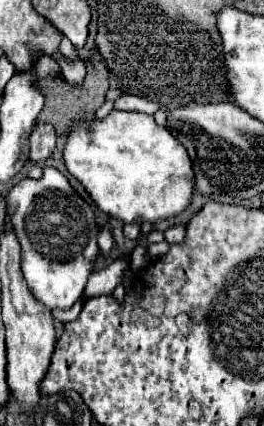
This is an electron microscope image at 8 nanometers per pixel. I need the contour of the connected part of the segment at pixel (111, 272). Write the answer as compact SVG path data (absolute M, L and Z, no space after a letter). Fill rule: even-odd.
M118 258L108 267L93 271L85 287L85 298L112 294L114 288L121 282L128 271L131 272L131 260L126 258Z

